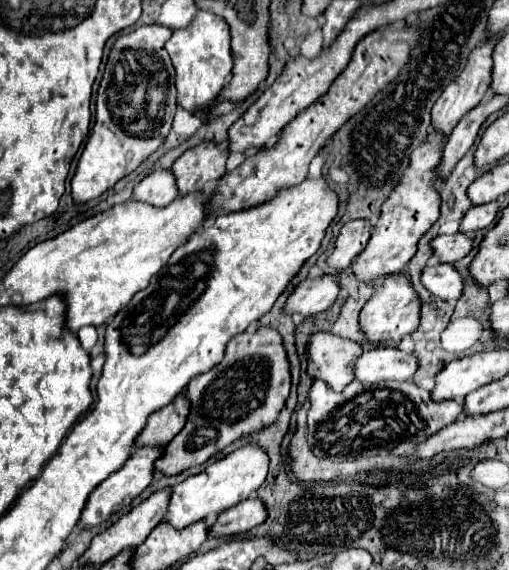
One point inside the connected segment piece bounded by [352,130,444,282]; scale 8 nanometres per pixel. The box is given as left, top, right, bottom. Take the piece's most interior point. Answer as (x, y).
(413, 206)

